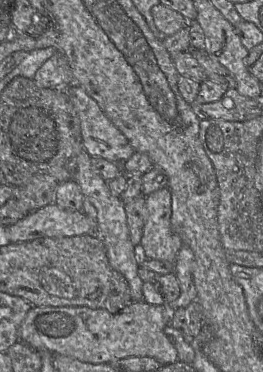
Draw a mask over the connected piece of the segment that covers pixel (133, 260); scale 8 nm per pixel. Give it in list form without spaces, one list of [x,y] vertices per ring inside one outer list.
[[[83,149],[77,157],[77,170],[74,176],[83,195],[83,212],[93,221],[94,235],[103,243],[110,266],[126,278],[132,301],[143,300],[144,282],[138,275],[140,253],[129,236],[124,202],[111,193],[108,183],[93,167],[91,159],[88,152]]]

